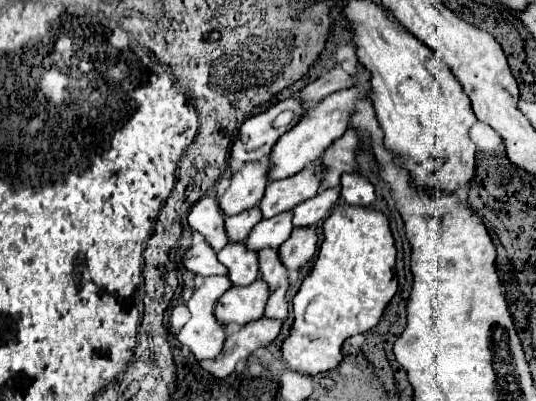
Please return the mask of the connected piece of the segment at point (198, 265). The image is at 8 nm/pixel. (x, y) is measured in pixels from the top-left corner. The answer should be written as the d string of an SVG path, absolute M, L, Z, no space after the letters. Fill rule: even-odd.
M207 241L193 245L185 253L185 267L193 273L203 275L203 277L207 277L207 275L227 275L227 267L223 267L223 263L219 263L217 253L211 251L211 245Z

